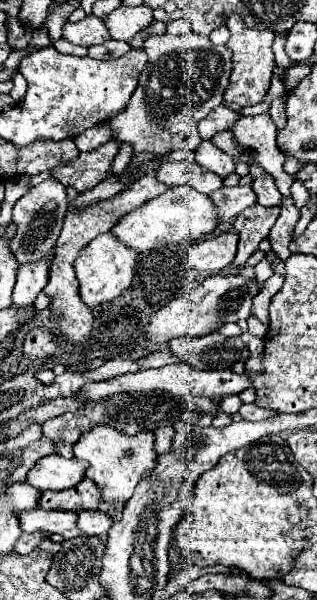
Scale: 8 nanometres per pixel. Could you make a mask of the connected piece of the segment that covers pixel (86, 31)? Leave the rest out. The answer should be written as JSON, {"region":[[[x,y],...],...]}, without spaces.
{"region":[[[88,16],[88,18],[84,18],[78,24],[66,22],[66,26],[64,26],[64,38],[68,42],[72,42],[72,44],[90,48],[94,44],[108,42],[110,40],[110,34],[108,34],[108,28],[104,26],[104,22],[100,18]]]}

